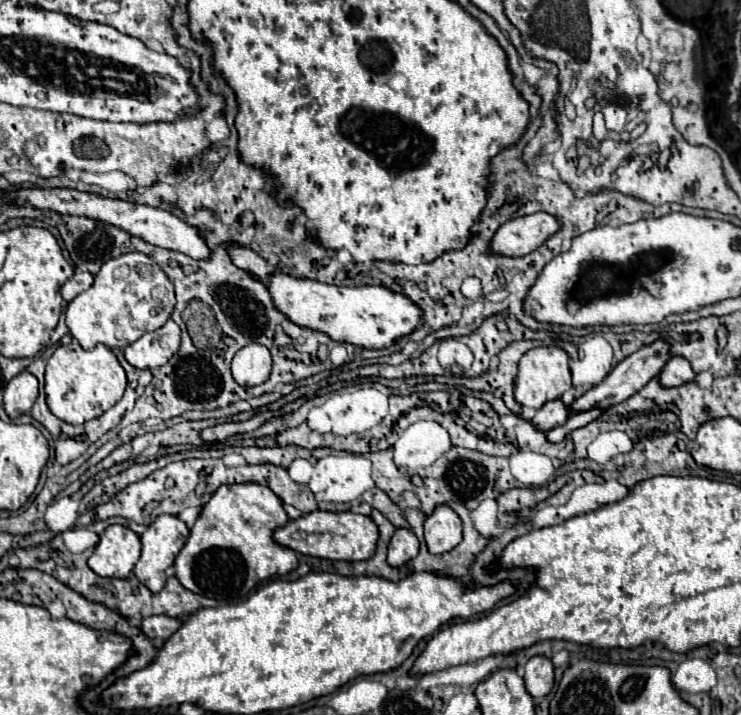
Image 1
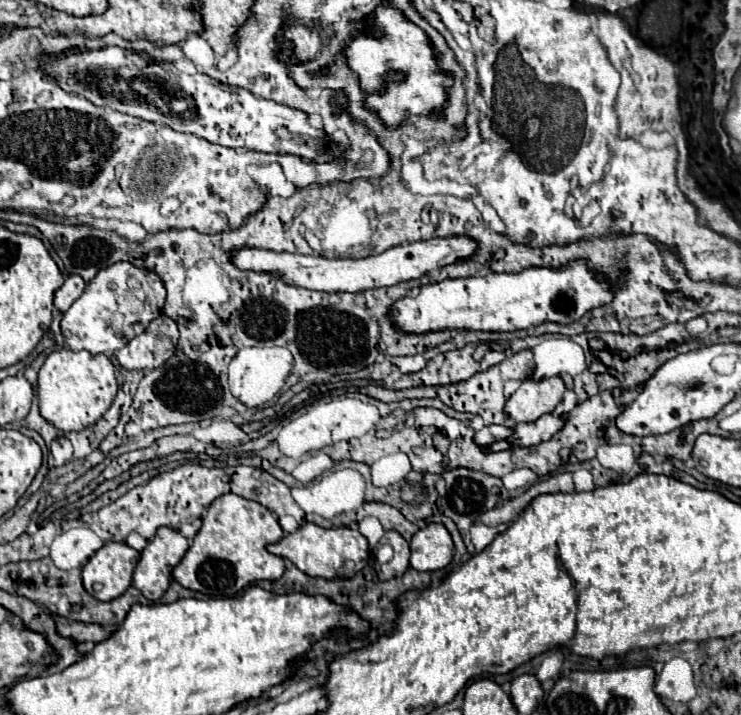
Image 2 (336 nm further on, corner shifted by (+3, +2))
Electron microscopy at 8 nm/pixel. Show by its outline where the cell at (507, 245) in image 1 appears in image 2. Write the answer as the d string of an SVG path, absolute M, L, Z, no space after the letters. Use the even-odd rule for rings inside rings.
M449 236L449 238L431 238L423 242L401 244L395 248L385 250L377 256L367 256L359 260L329 260L319 254L303 256L303 254L289 254L289 252L273 252L261 248L239 248L231 256L231 264L239 270L253 270L253 272L267 272L277 276L279 280L301 286L309 290L323 290L323 292L361 292L379 286L393 286L397 282L405 282L411 278L425 276L427 272L439 270L443 266L455 264L459 260L469 260L477 252L477 242L469 236Z

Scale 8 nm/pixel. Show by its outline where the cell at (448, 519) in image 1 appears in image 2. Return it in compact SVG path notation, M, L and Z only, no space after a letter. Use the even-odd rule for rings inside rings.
M429 522L411 540L411 566L415 570L441 570L453 558L453 540L441 522Z

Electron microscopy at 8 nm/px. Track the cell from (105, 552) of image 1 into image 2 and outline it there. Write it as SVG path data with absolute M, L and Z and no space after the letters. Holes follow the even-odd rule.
M125 542L103 544L83 566L83 584L97 600L113 600L131 586L139 552Z

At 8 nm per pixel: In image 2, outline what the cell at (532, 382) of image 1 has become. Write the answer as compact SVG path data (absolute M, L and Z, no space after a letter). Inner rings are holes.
M559 376L533 380L527 378L521 382L515 394L509 396L505 404L505 414L515 422L533 422L539 416L553 412L561 402L565 392L565 384Z

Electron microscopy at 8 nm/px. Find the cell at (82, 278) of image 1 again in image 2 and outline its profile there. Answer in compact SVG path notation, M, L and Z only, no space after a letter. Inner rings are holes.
M77 274L69 276L69 278L65 280L65 284L55 292L55 306L57 306L61 312L65 312L65 310L83 294L83 290L85 290L83 278L77 276Z

